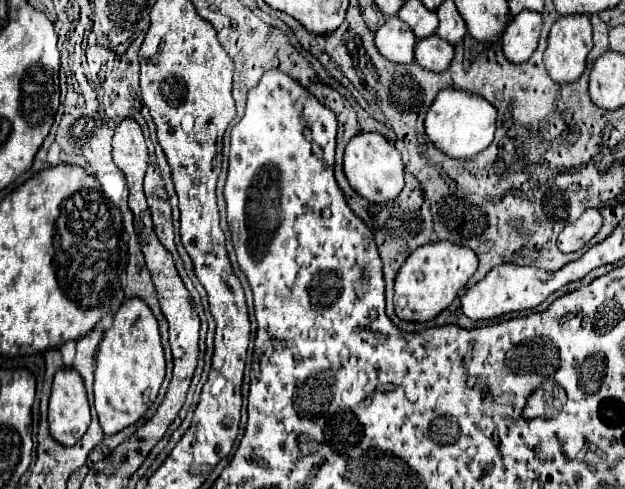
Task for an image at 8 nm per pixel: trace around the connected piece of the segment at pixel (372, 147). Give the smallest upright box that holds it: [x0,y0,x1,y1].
[345,133,405,203]

